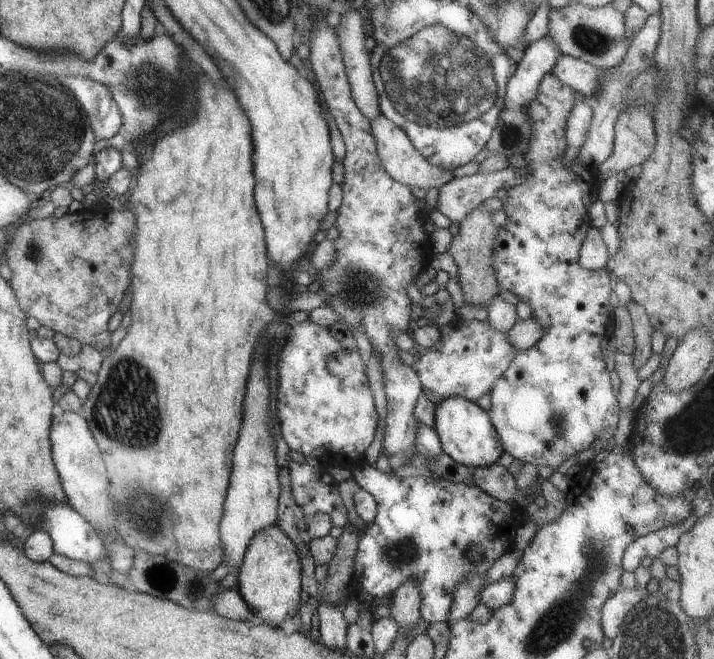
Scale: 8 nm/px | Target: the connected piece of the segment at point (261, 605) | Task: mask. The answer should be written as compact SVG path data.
M267 526L251 536L237 570L235 587L255 619L276 627L283 620L293 618L299 604L300 580L297 548L281 528Z

